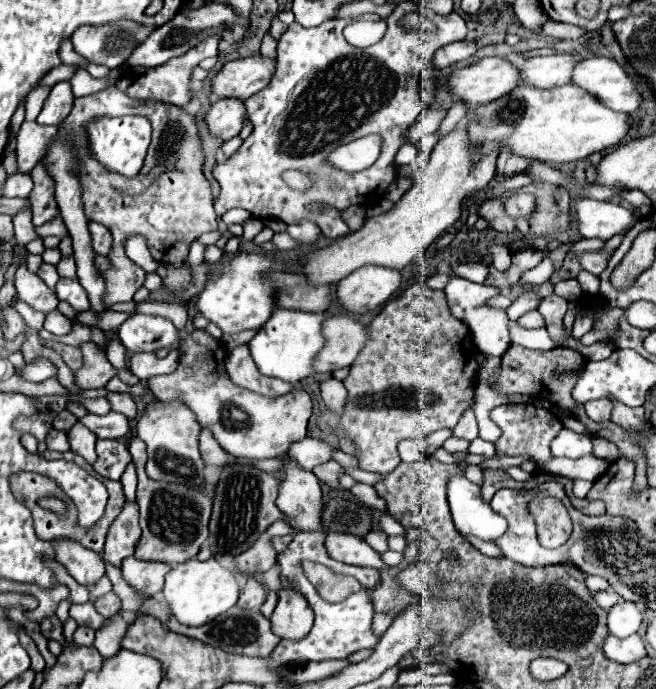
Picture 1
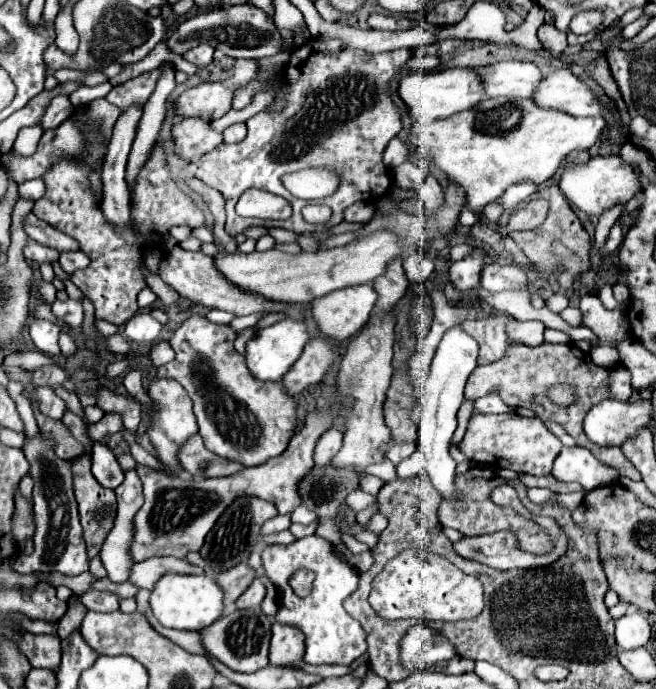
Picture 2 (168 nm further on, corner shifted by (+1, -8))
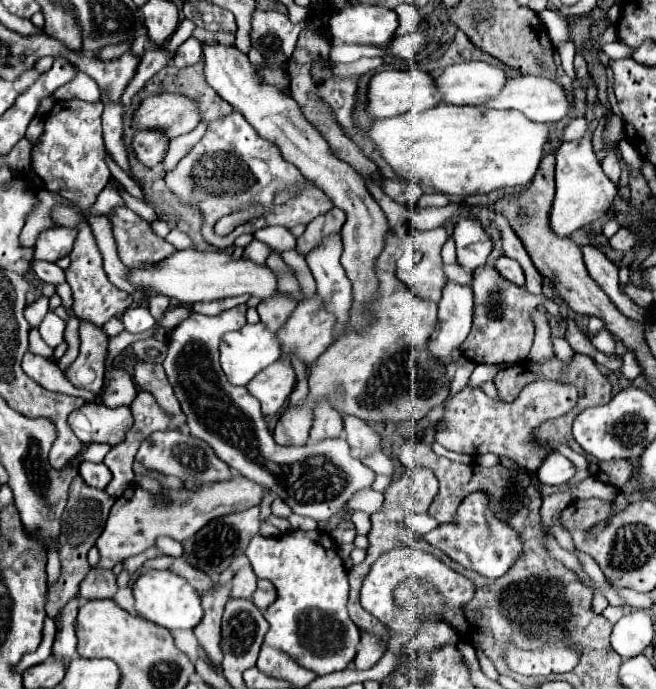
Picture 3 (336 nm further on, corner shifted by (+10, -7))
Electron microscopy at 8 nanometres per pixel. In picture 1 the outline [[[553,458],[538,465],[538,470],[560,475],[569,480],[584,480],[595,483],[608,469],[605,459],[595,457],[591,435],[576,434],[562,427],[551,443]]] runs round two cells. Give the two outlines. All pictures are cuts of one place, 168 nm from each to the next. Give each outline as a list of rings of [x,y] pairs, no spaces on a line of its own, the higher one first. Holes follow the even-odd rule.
[[[562,427],[551,443],[553,457],[580,459],[583,456],[594,455],[591,435],[576,434],[571,429]]]
[[[595,455],[583,456],[577,460],[553,457],[549,462],[539,464],[538,470],[546,469],[547,473],[564,476],[572,481],[580,479],[595,483],[606,472],[608,465],[605,459]]]

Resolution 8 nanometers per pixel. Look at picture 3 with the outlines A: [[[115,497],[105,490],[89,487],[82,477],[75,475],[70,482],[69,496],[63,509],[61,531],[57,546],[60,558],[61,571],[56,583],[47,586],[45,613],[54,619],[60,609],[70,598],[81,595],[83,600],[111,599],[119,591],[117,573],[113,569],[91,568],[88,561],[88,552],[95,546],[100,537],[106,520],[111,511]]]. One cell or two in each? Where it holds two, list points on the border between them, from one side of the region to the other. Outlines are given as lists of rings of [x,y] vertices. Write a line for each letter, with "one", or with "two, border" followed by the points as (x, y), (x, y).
A: two, border (90, 567), (78, 585), (79, 594)

